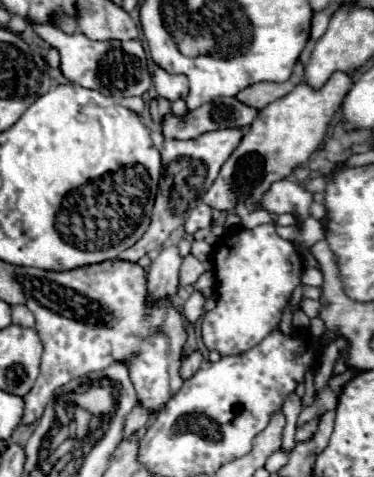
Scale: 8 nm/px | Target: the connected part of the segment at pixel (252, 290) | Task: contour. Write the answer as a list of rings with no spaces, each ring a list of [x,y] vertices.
[[[262,224],[226,236],[212,254],[212,264],[216,264],[214,276],[218,300],[216,308],[206,312],[202,340],[208,350],[218,350],[222,356],[246,352],[260,344],[278,326],[292,290],[300,284],[304,272],[302,256],[290,240],[276,234],[274,226]]]

